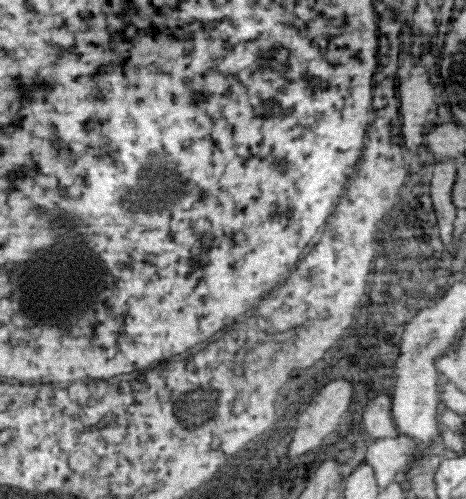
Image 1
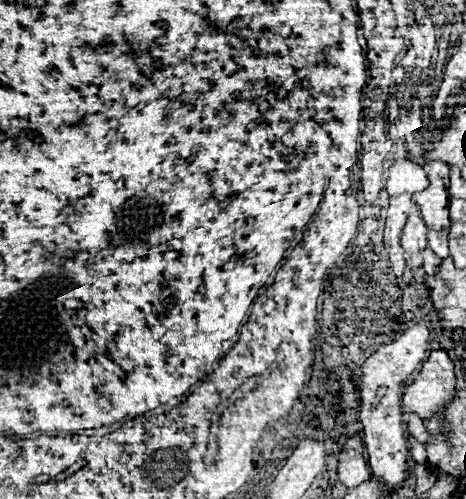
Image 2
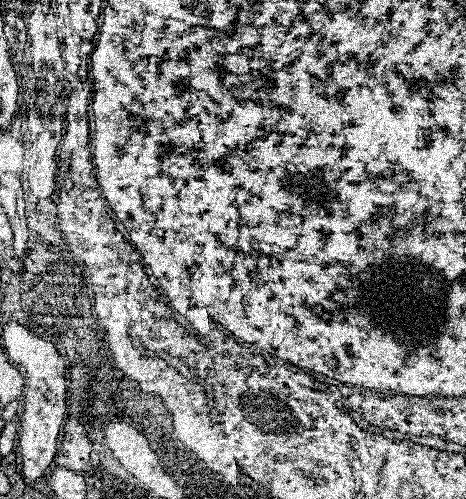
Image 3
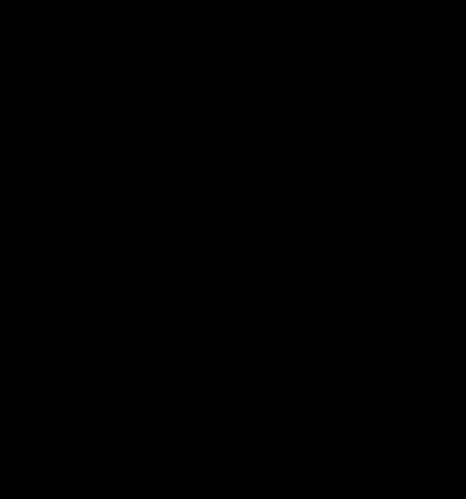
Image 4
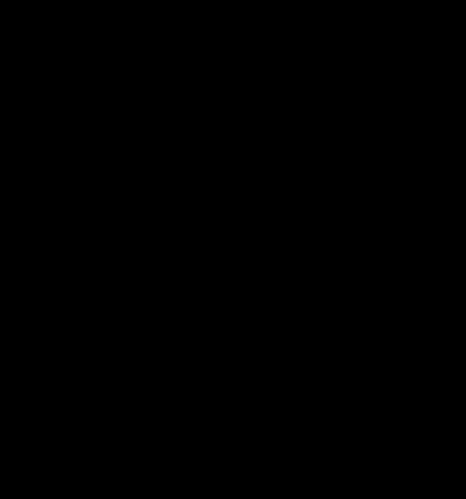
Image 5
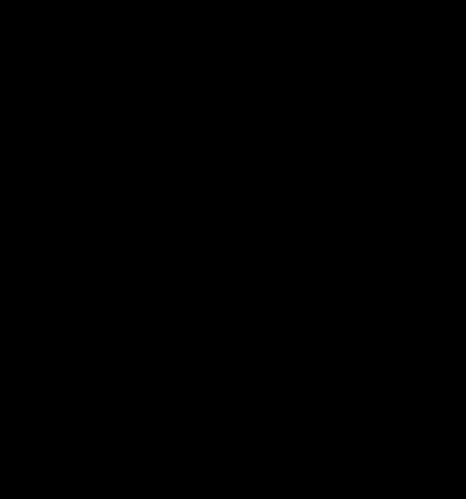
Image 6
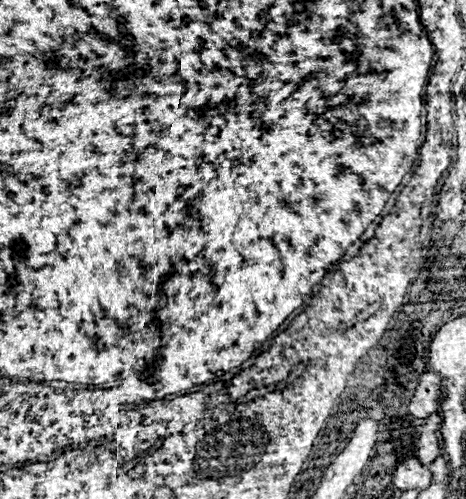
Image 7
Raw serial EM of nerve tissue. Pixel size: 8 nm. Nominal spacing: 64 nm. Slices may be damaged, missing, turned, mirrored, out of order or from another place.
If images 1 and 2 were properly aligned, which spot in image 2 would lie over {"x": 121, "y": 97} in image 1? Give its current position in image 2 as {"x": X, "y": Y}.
{"x": 105, "y": 141}

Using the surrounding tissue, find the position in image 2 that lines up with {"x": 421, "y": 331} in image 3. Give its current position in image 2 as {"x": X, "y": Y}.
{"x": 3, "y": 360}

